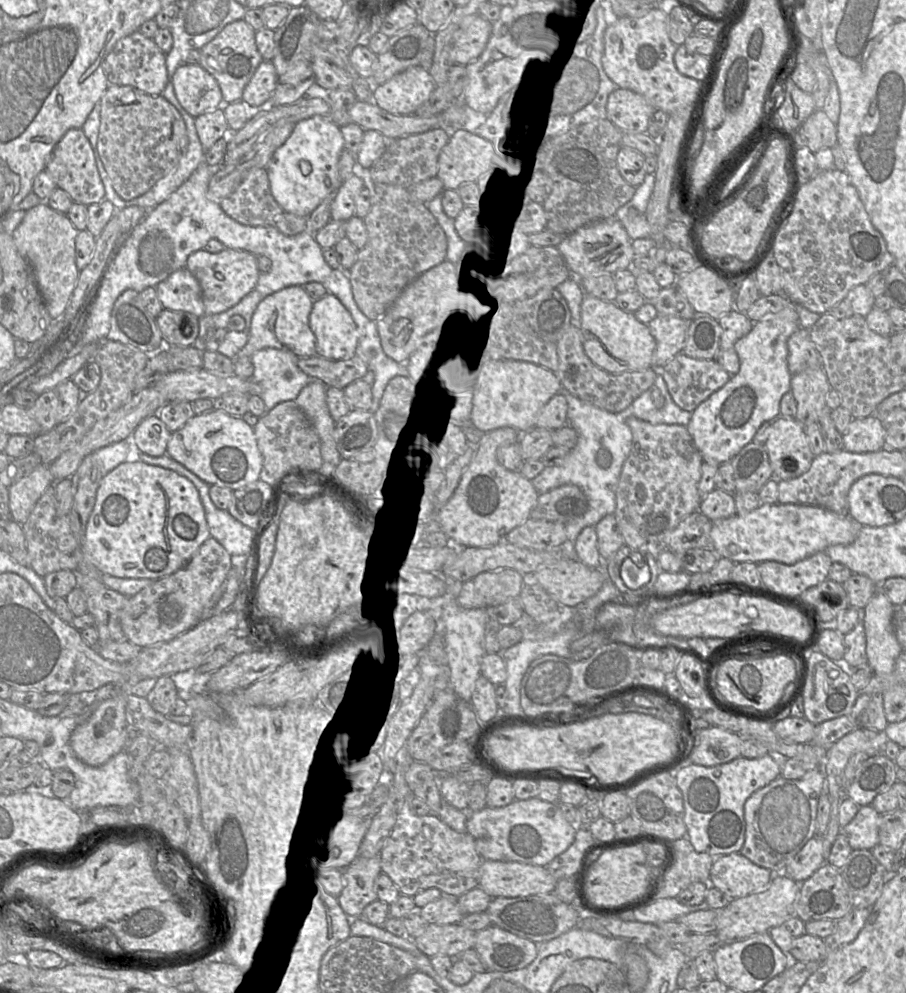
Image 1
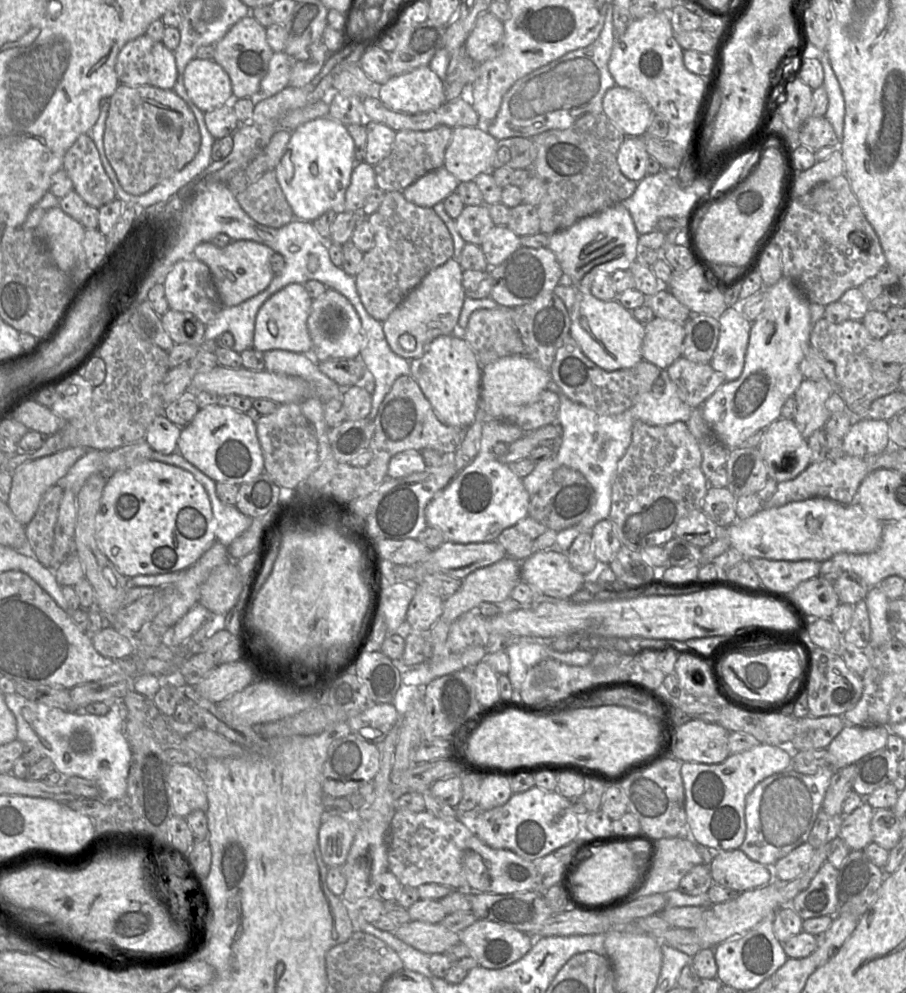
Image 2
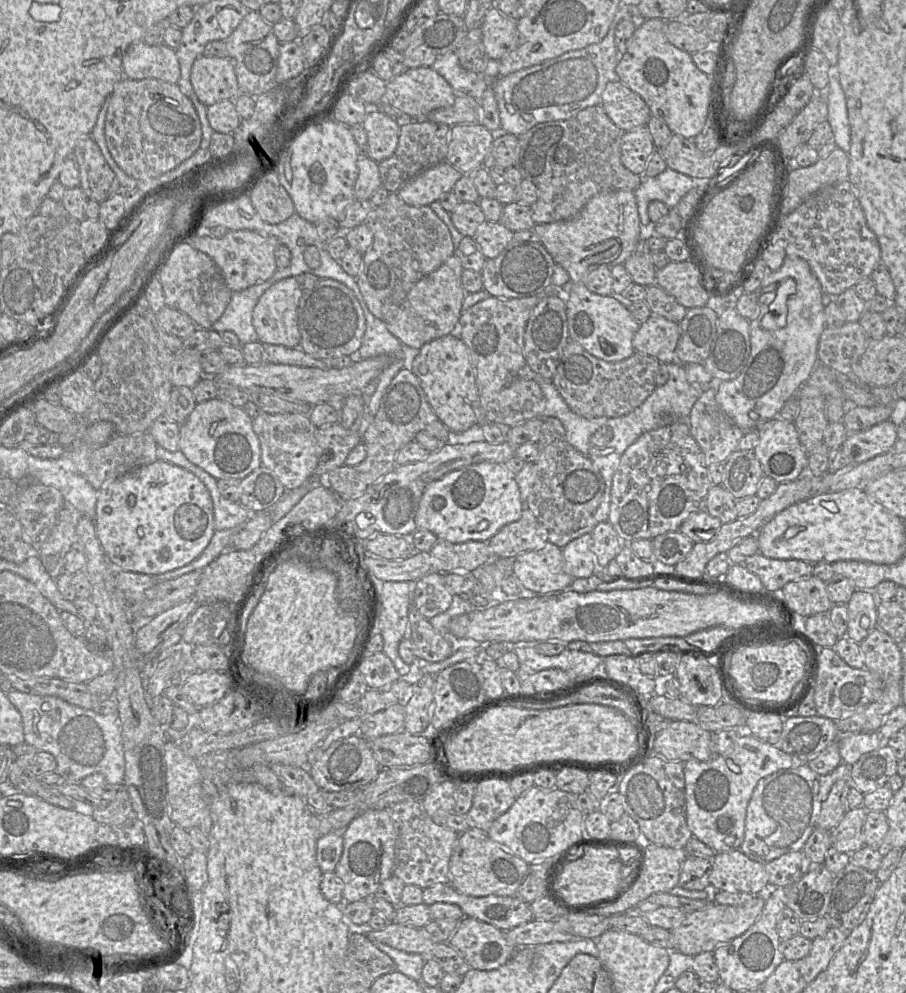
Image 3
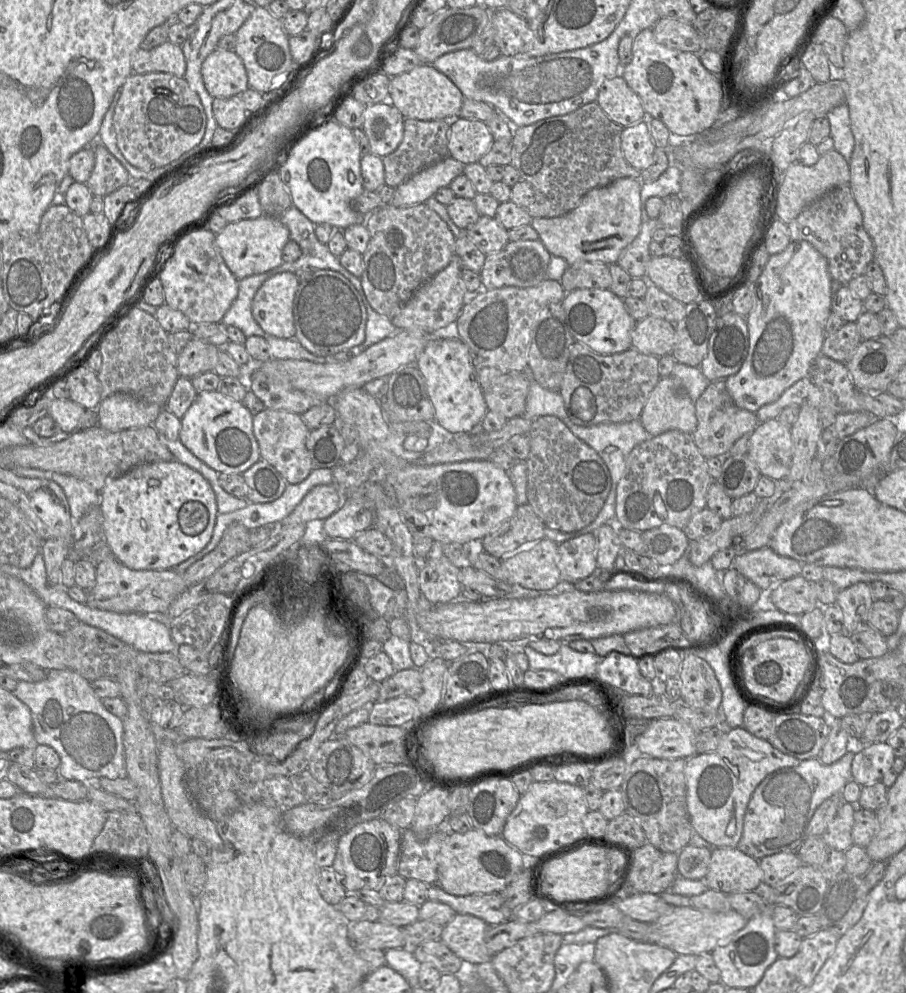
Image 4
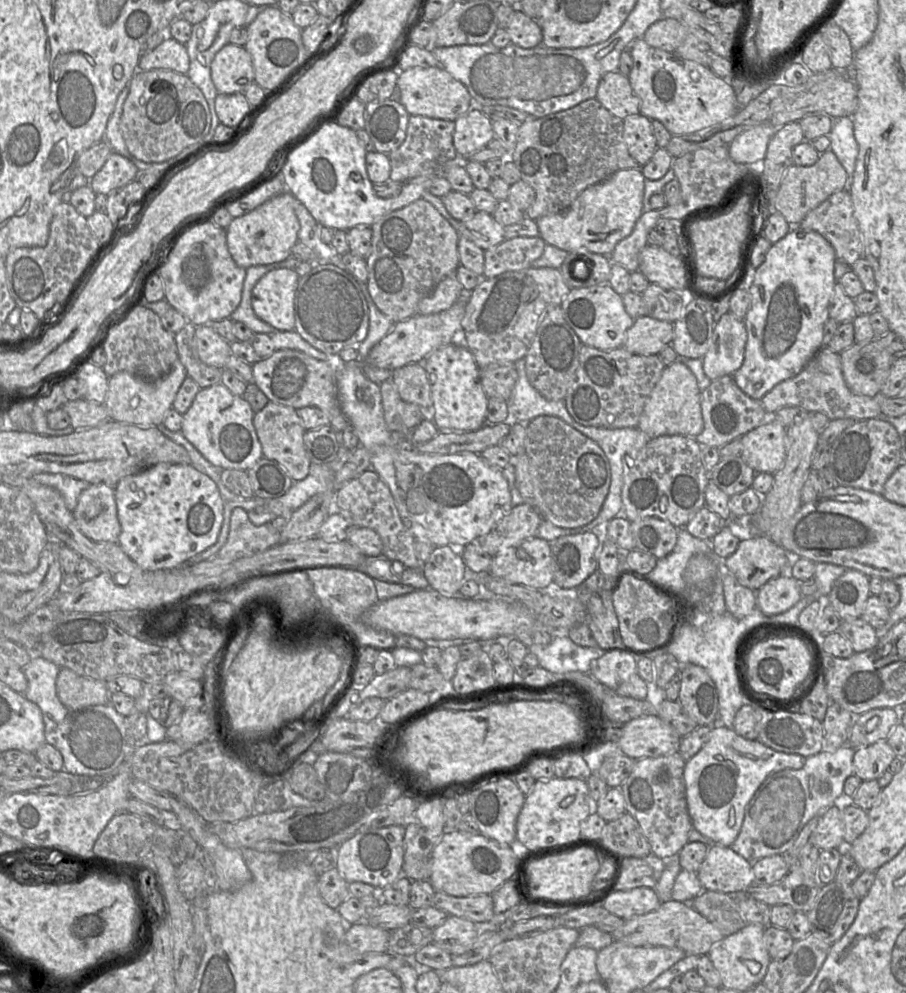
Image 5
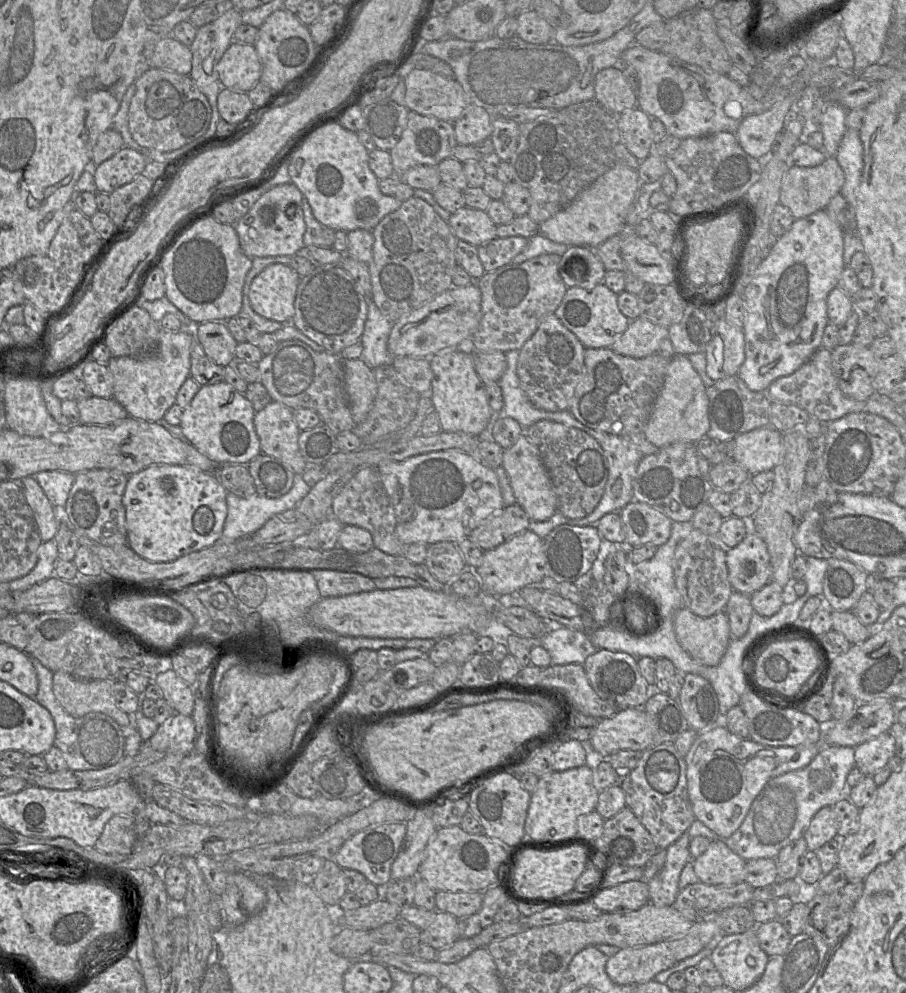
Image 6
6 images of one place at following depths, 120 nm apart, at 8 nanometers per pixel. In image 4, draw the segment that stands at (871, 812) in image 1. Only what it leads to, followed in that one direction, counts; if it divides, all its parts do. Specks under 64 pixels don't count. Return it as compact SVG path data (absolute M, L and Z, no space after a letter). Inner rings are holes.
M847 802L842 803L834 819L829 823L821 838L828 847L845 852L853 845L852 826L854 823L854 807Z

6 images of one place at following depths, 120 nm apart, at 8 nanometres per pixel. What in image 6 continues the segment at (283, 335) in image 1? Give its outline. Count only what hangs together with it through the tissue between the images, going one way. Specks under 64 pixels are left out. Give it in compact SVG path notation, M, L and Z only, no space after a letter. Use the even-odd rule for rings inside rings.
M290 265L267 266L249 288L251 308L260 316L282 324L292 324L300 276Z

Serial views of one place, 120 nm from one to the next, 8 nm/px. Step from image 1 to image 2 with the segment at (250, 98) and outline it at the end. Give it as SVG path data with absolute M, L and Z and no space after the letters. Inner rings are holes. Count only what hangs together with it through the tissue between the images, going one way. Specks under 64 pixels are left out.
M274 52L267 74L261 80L259 97L268 98L289 86L291 59L285 52Z

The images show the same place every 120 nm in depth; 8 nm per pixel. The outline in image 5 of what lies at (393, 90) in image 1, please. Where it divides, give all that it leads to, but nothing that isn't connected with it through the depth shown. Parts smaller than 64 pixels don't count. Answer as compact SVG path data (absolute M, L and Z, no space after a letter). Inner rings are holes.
M413 67L399 71L396 86L400 90L399 102L410 115L455 121L473 107L467 88L443 67Z

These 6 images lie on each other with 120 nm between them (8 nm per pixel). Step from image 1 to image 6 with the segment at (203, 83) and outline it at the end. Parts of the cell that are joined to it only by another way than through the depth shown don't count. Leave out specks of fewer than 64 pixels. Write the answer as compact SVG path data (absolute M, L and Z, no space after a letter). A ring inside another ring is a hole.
M233 41L217 65L221 84L247 93L260 81L262 65L254 45Z

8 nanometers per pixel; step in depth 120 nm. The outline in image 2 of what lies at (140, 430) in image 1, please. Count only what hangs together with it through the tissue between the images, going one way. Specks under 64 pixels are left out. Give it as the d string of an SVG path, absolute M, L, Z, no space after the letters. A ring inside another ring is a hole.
M160 414L149 426L144 439L154 451L169 455L177 451L180 434L181 428Z

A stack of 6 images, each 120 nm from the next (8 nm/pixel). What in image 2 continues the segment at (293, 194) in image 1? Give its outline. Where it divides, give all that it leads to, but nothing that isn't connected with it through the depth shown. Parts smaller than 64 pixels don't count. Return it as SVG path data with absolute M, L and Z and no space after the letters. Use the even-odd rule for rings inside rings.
M320 117L293 130L274 171L295 219L313 222L329 210L343 211L355 164L353 139L346 125L339 121Z

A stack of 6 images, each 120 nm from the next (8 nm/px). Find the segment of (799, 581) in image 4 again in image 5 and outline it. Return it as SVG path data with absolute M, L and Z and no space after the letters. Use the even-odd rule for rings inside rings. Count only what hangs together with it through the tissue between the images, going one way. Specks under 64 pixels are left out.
M788 572L769 580L756 591L757 608L765 616L782 614L801 598L800 582Z

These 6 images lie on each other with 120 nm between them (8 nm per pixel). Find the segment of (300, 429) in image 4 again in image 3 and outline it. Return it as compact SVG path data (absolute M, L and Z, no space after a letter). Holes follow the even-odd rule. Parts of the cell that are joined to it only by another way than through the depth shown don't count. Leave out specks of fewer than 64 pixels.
M261 412L253 419L253 430L261 448L261 465L273 471L286 490L300 487L315 473L316 429L307 414Z

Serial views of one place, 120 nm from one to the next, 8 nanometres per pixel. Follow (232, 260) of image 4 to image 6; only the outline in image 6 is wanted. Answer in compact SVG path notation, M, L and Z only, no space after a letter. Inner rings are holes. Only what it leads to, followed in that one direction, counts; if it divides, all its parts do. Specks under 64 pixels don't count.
M293 183L278 185L264 193L234 228L242 251L250 258L294 256L304 247L306 230L302 210L303 194Z

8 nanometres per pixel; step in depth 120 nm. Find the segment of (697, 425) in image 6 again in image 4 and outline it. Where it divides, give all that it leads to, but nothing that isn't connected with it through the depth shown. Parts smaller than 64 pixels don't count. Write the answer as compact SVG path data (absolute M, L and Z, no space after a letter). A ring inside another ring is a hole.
M671 376L661 377L650 393L640 421L653 436L668 430L693 433L697 427L695 402L684 390L675 392Z

